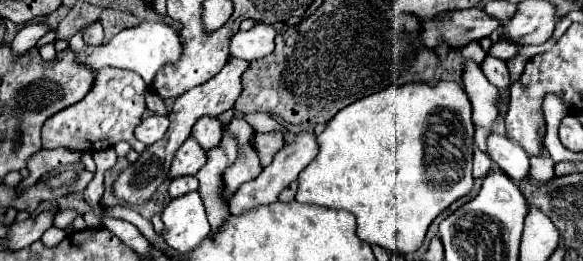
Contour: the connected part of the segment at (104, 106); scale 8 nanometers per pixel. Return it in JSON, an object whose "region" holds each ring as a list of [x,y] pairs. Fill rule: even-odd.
{"region":[[[99,71],[99,75],[95,75],[95,85],[87,97],[45,121],[41,129],[43,149],[65,147],[71,151],[93,153],[99,149],[109,149],[117,141],[129,141],[133,147],[137,147],[137,141],[133,139],[133,127],[141,123],[141,115],[145,111],[145,89],[147,85],[133,71],[129,71],[129,75]]]}

